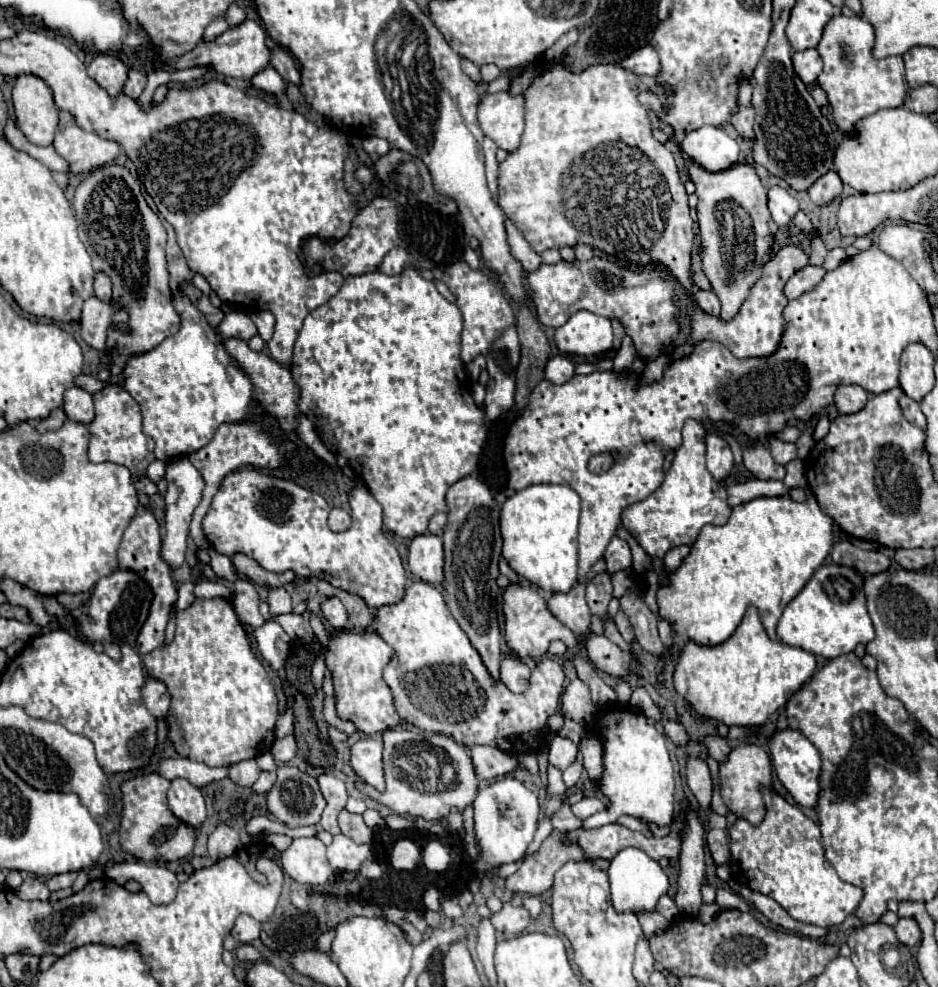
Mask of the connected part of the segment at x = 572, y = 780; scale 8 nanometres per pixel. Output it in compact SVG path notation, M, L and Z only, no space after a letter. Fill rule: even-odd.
M579 747L576 761L572 763L566 771L564 771L564 783L568 785L568 787L574 787L574 784L576 784L578 779L581 777L581 772L583 769L583 755Z

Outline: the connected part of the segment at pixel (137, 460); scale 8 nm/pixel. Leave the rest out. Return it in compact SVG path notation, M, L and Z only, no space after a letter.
M118 385L104 387L102 391L94 393L94 407L96 417L88 425L90 431L90 449L88 459L92 463L118 463L130 469L132 475L146 473L146 467L154 461L154 439L142 433L142 415L138 403Z

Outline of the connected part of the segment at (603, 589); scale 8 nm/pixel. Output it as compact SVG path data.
M598 573L586 585L586 603L592 611L592 615L598 615L604 619L610 599L612 599L612 575L610 573Z

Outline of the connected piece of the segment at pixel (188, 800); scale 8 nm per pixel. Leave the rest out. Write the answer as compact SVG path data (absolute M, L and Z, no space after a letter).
M172 779L172 787L168 791L168 805L174 817L190 825L192 829L200 829L206 821L204 795L186 779Z

